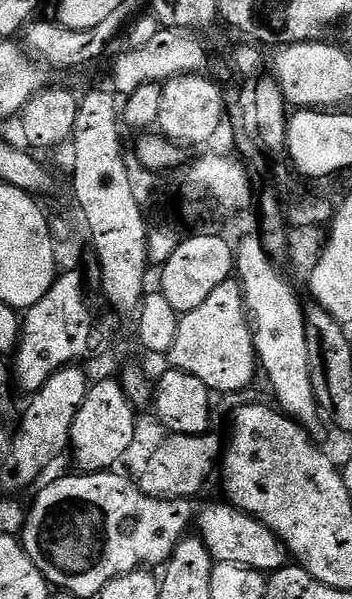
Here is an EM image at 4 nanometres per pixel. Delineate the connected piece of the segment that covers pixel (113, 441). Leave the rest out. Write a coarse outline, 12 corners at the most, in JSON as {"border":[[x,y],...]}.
{"border":[[115,377],[89,385],[70,428],[81,474],[111,471],[136,438]]}

